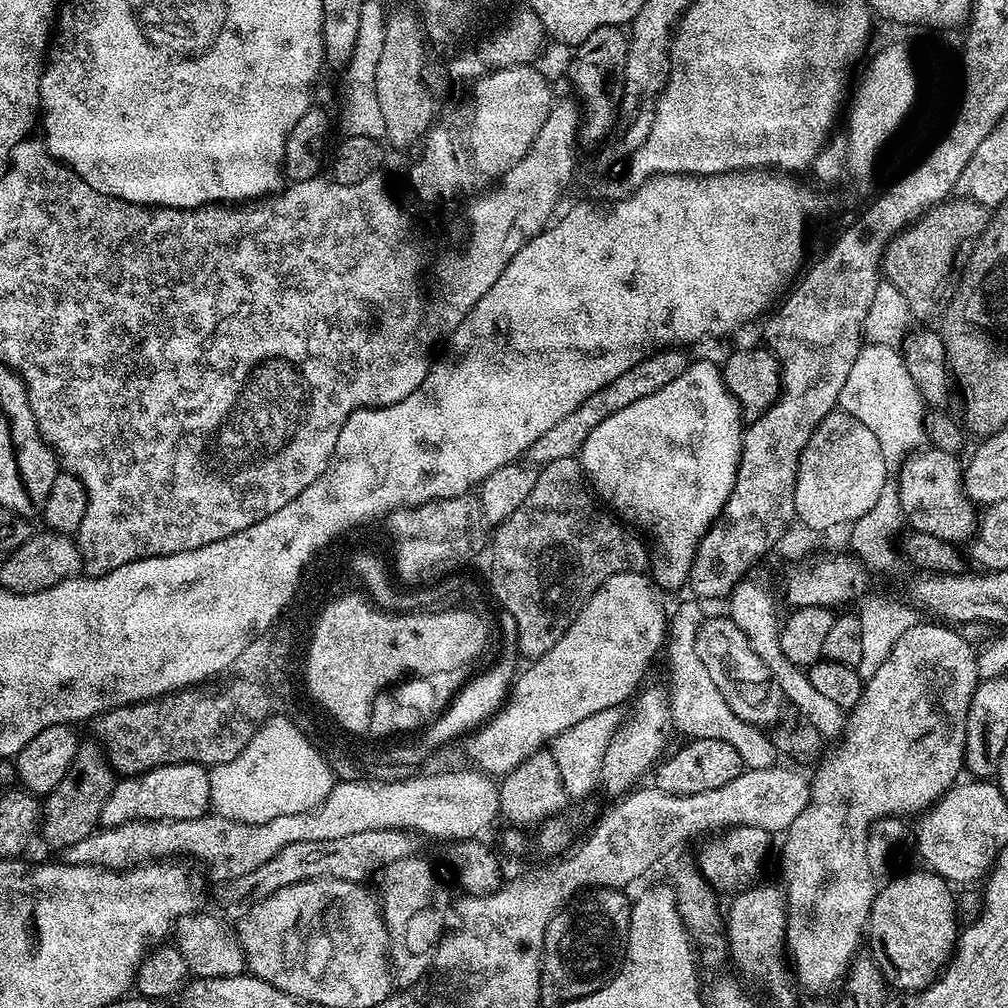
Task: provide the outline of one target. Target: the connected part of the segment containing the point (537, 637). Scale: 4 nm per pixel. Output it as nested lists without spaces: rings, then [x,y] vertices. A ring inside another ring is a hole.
[[[576,456],[558,458],[558,462],[545,464],[537,471],[534,490],[530,490],[526,502],[522,502],[522,506],[518,506],[510,518],[501,522],[495,529],[496,537],[490,540],[492,573],[488,580],[492,583],[497,605],[514,616],[517,623],[517,650],[521,657],[538,658],[546,654],[546,650],[550,650],[550,646],[554,646],[554,642],[566,634],[572,620],[596,593],[598,586],[606,582],[606,578],[623,572],[644,572],[649,567],[650,552],[645,541],[643,544],[635,536],[635,531],[627,530],[632,531],[594,499],[586,483],[584,469]]]

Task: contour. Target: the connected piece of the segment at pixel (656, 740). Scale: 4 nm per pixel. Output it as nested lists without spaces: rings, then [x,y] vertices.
[[[641,689],[635,700],[629,716],[621,721],[608,749],[604,754],[604,761],[599,774],[599,783],[613,796],[622,796],[630,792],[648,770],[659,761],[662,750],[668,740],[668,730],[671,731],[670,706],[667,693],[662,689]]]

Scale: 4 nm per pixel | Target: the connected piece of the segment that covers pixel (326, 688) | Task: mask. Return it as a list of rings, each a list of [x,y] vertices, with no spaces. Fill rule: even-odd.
[[[340,594],[337,595],[337,600],[327,601],[327,611],[323,614],[325,619],[316,632],[311,659],[312,691],[348,728],[364,728],[365,720],[368,720],[368,703],[372,700],[373,693],[380,685],[386,684],[387,680],[396,679],[404,669],[418,670],[426,666],[453,669],[454,666],[462,666],[470,658],[479,657],[480,651],[488,644],[488,628],[472,610],[463,612],[459,606],[452,606],[448,608],[449,612],[425,610],[398,613],[377,608],[363,595],[352,595]]]

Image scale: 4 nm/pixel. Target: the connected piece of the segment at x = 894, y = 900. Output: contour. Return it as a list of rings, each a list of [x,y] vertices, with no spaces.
[[[921,871],[896,876],[885,888],[883,885],[872,899],[866,925],[867,939],[872,939],[871,959],[885,981],[904,992],[927,988],[951,960],[958,939],[953,889],[935,872]]]

